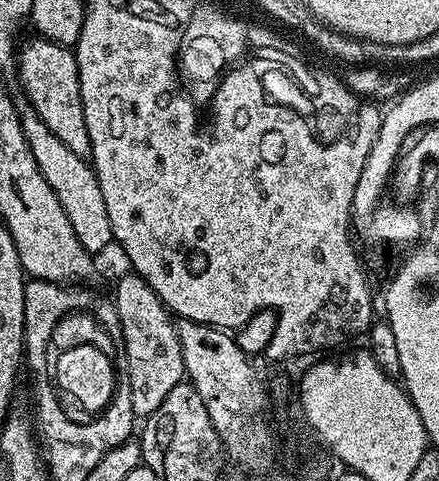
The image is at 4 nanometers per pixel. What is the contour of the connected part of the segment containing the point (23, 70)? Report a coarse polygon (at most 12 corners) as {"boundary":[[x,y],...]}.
{"boundary":[[33,38],[16,56],[26,102],[72,150],[90,155],[78,59]]}

